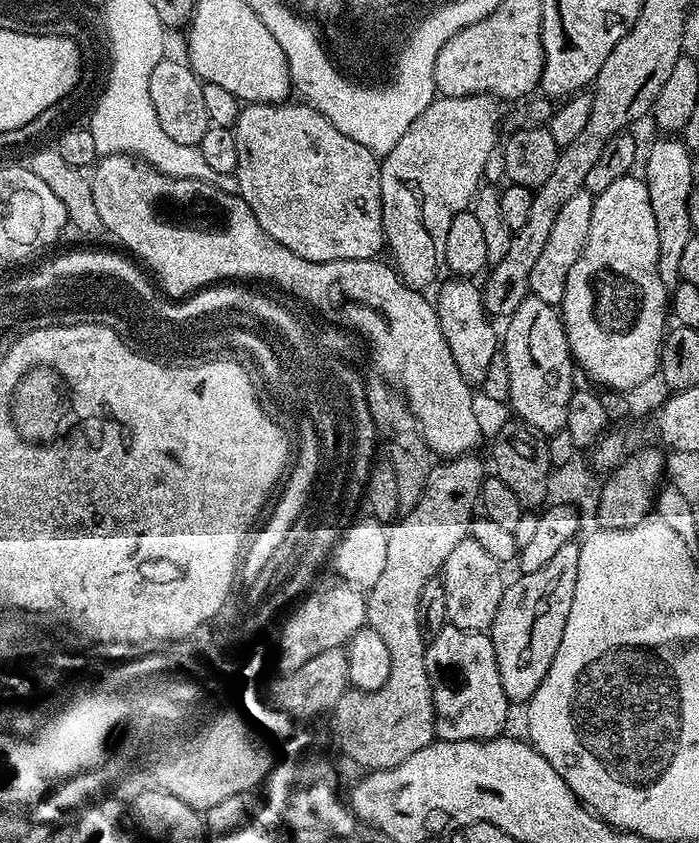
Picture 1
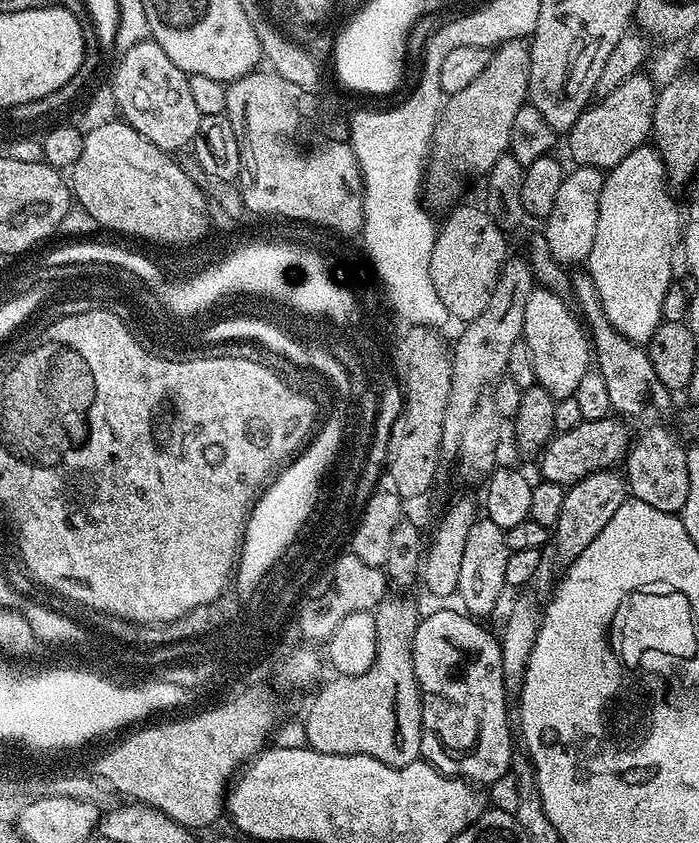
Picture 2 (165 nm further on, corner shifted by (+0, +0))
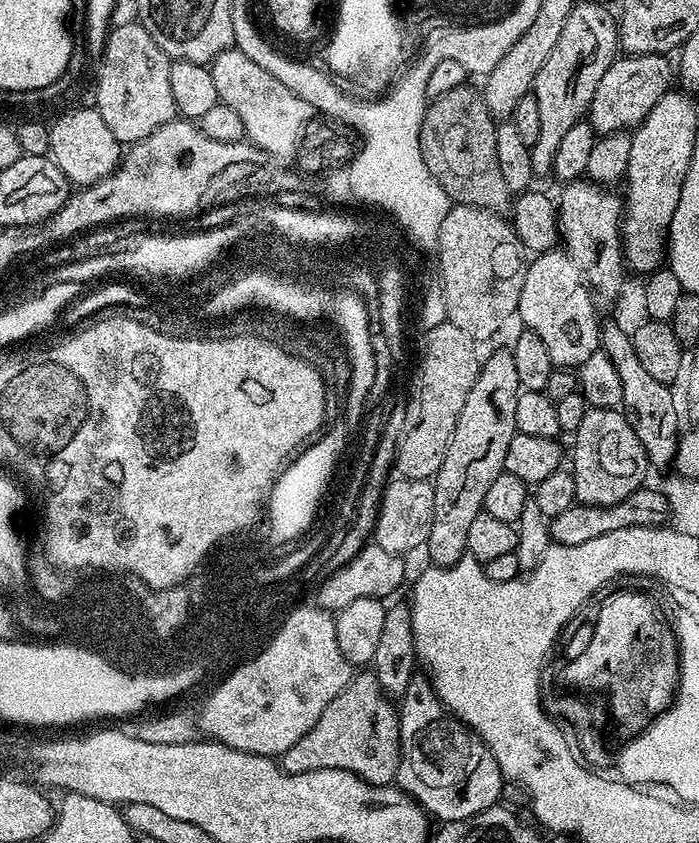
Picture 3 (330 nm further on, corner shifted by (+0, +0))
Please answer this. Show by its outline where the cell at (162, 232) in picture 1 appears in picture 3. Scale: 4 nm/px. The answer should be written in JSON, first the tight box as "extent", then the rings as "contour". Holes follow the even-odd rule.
{"extent":[49,107,122,186],"contour":[[[95,107],[76,108],[55,117],[49,127],[50,159],[59,166],[69,185],[87,186],[112,175],[122,159],[122,145],[116,141]]]}

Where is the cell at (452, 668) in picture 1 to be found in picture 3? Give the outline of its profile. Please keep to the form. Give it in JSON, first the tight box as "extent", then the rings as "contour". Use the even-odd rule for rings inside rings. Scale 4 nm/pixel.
{"extent":[398,674,506,821],"contour":[[[417,674],[412,677],[410,686],[406,686],[406,694],[399,697],[398,711],[400,714],[400,755],[406,761],[406,768],[416,775],[416,780],[424,788],[412,789],[408,780],[401,779],[400,791],[410,793],[413,800],[424,809],[429,817],[437,821],[465,820],[482,810],[493,807],[506,785],[506,777],[500,771],[494,754],[484,744],[483,738],[475,730],[457,720],[455,716],[446,714],[446,709],[436,696],[436,690],[427,675]]]}

